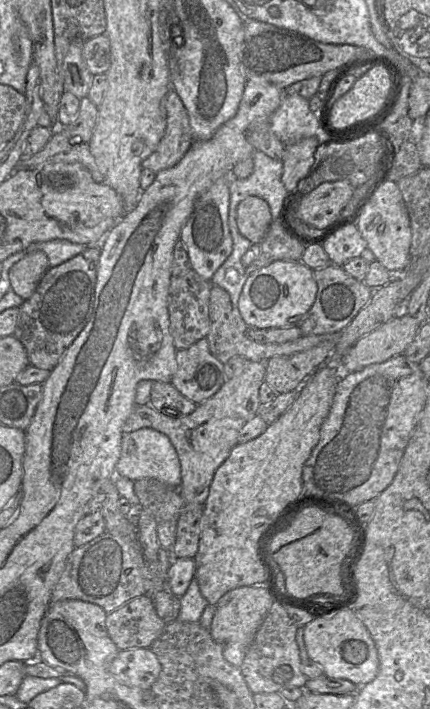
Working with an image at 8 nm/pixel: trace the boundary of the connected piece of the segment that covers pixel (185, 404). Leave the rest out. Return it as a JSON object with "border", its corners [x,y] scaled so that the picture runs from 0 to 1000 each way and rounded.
{"border":[[[358,537],[349,554],[349,571],[365,580],[423,588],[447,583],[458,570],[428,560],[398,540]]]}

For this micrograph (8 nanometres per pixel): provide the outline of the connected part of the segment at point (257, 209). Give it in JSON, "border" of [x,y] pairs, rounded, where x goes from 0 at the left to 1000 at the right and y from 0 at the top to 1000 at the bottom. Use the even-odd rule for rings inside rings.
{"border":[[[579,276],[551,292],[549,305],[556,327],[586,344],[605,344],[630,315],[633,302],[623,286],[598,276]]]}

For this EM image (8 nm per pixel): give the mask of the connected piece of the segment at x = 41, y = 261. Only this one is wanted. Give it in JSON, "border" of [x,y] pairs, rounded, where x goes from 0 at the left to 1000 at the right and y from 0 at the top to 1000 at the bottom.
{"border":[[[81,354],[65,358],[21,382],[28,409],[56,423],[67,422],[114,377],[112,364],[102,355]]]}

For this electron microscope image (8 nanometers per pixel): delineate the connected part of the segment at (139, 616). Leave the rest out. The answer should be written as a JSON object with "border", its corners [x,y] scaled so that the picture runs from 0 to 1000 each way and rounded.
{"border":[[[330,839],[249,866],[247,889],[279,918],[349,914],[386,879],[367,869],[356,846]]]}

